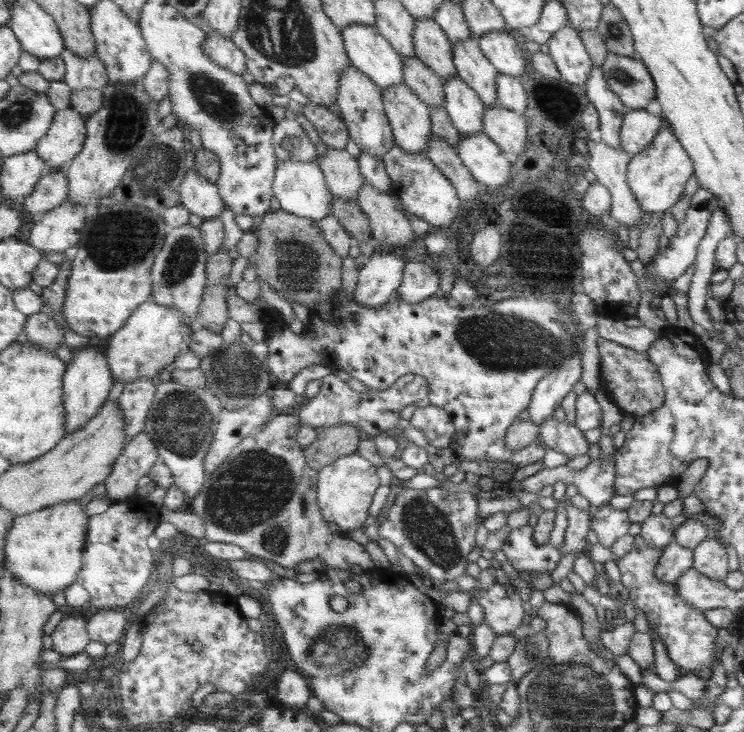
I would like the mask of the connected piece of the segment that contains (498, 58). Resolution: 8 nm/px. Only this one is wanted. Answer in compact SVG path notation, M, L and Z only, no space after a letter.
M491 31L486 32L477 38L479 46L485 53L485 56L498 68L500 73L508 74L509 76L519 77L525 74L525 66L527 66L527 60L523 57L525 49L522 45L522 40L517 38L509 32L503 31Z

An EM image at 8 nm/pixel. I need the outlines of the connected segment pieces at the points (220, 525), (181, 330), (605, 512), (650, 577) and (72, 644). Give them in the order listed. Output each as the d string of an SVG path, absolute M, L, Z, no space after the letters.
M276 413L269 423L244 439L213 475L208 475L202 494L189 501L189 508L205 521L209 541L237 544L257 559L265 558L292 569L299 562L315 558L322 560L324 569L339 568L343 573L348 572L353 564L358 564L365 571L375 569L375 562L365 550L365 545L353 541L341 531L331 533L329 530L322 508L318 505L320 471L310 467L305 448L298 442L302 425L299 416Z
M150 301L139 306L134 314L127 319L125 326L116 332L112 337L104 341L107 360L109 361L114 382L127 384L139 379L149 379L157 376L163 368L167 368L178 359L178 356L189 350L192 341L192 328L184 323L183 313L175 308L165 308L155 301Z
M611 505L596 508L592 515L592 530L597 534L600 544L609 549L611 544L623 536L629 528L625 510L613 510Z
M639 533L633 536L633 546L616 562L620 572L620 583L627 591L628 599L645 615L651 635L659 637L669 661L683 670L691 671L691 675L700 670L709 670L713 665L713 641L717 629L711 627L702 612L690 607L679 598L676 588L667 584L654 575L662 549L648 545Z
M73 616L61 620L51 636L53 649L62 657L84 653L87 644L92 641L87 630L87 621Z

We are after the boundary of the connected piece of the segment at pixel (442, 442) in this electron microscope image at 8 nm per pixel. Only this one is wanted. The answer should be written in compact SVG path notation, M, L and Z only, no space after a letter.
M423 403L414 410L410 425L421 430L427 442L436 448L448 448L453 440L453 420L450 413L433 404Z

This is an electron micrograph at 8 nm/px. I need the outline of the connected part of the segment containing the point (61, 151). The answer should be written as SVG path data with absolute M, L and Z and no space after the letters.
M72 106L58 110L50 131L38 142L36 152L46 161L48 169L62 169L79 155L86 145L87 125L86 117Z

